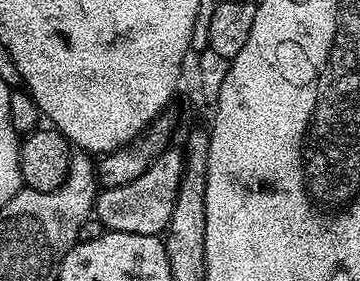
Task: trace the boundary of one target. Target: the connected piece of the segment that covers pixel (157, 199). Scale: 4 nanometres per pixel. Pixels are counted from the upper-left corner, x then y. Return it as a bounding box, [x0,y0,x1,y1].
[93,149,185,236]

